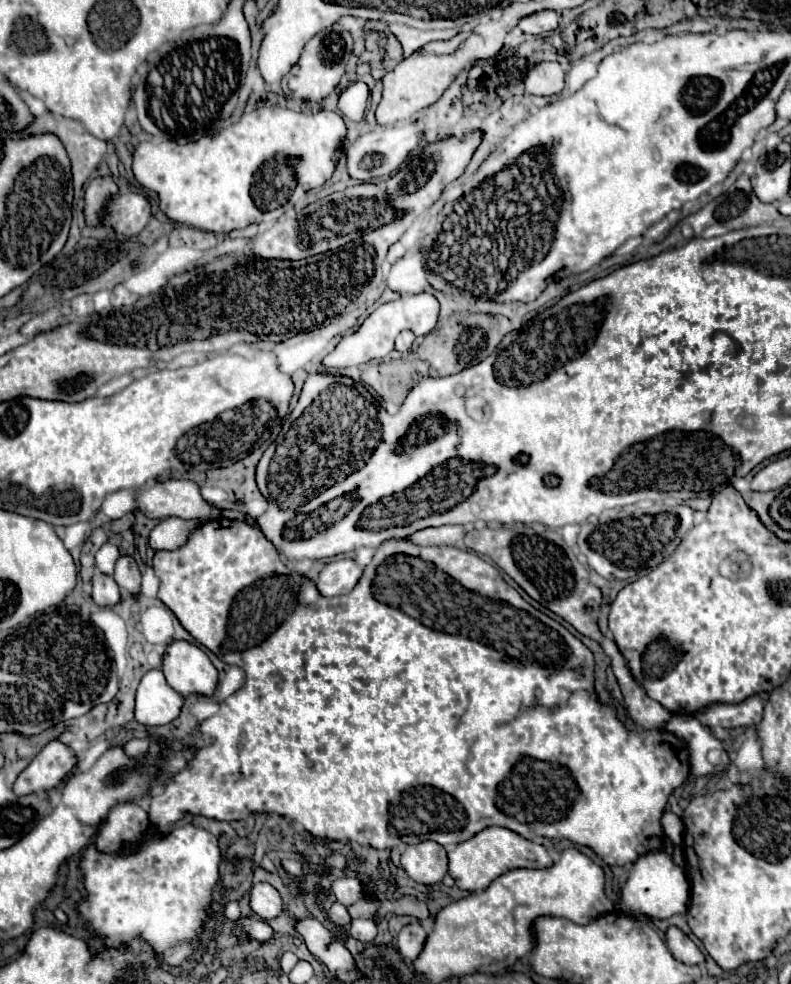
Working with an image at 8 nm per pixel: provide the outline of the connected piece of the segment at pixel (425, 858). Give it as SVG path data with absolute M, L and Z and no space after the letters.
M425 841L417 845L407 845L401 855L401 865L407 875L423 885L439 883L447 873L447 855L439 843Z

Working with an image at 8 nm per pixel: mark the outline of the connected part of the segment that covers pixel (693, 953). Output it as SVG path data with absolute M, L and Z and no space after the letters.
M669 927L665 931L665 941L667 941L671 955L677 961L681 961L685 965L703 965L705 963L705 957L699 951L699 947L679 927Z

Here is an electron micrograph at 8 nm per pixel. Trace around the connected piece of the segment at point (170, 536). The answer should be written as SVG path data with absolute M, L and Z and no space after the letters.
M171 517L171 519L165 519L161 521L149 535L149 545L155 549L155 551L173 551L173 549L179 549L189 533L199 525L201 521L183 521L183 519L177 519L177 517Z

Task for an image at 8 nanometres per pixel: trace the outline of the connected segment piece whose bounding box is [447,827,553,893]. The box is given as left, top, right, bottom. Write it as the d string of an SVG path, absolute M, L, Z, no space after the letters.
M487 827L475 837L471 837L469 841L457 843L453 849L449 849L447 855L449 855L449 875L455 879L455 885L459 889L473 891L473 893L487 889L493 879L497 879L499 875L511 869L519 869L519 867L543 869L553 865L553 859L543 845L523 839L521 835L505 827Z

